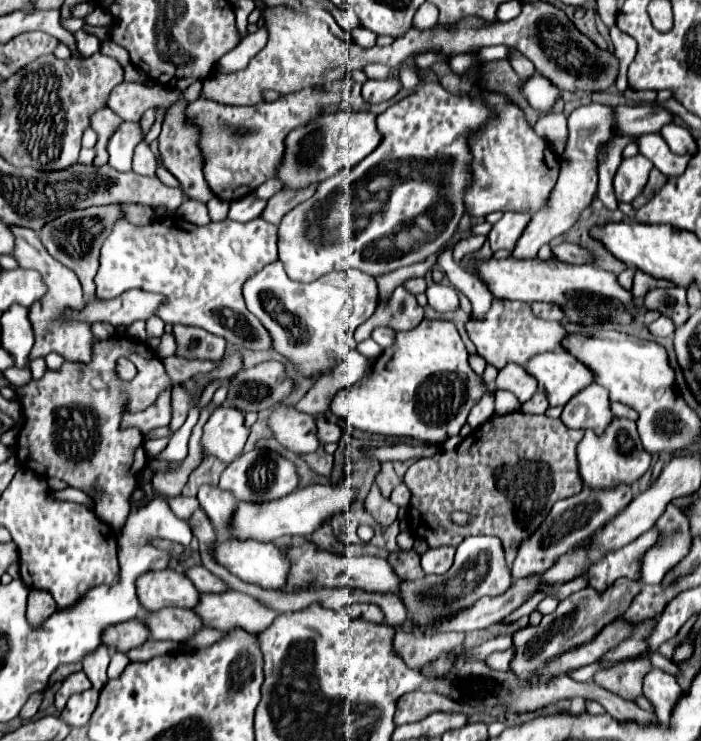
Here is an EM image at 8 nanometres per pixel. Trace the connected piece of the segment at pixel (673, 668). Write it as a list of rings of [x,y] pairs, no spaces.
[[[652,654],[651,656],[649,656],[649,660],[651,661],[651,664],[654,668],[659,668],[674,676],[677,676],[679,673],[677,666],[660,654]]]

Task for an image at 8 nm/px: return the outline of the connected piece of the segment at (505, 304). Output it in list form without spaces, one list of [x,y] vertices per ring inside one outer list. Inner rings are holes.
[[[494,299],[484,321],[470,319],[466,323],[466,331],[476,345],[476,351],[498,369],[502,369],[510,361],[526,365],[526,359],[532,359],[532,355],[556,351],[560,349],[562,339],[568,335],[566,327],[560,321],[544,321],[534,317],[528,303],[502,301],[502,299]]]

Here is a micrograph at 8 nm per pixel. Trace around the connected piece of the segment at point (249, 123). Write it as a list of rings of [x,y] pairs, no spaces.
[[[310,87],[292,95],[284,95],[274,103],[258,103],[256,107],[222,105],[208,99],[188,103],[184,115],[188,123],[200,129],[198,147],[204,161],[202,169],[212,193],[218,199],[236,201],[256,191],[276,173],[278,161],[284,153],[284,137],[288,135],[288,131],[316,119],[322,105],[344,101],[346,93],[348,89],[340,93],[324,93],[318,87]]]

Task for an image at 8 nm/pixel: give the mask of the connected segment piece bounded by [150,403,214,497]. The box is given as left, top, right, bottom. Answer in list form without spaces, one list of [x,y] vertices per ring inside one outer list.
[[[209,403],[201,410],[198,423],[194,426],[194,433],[190,437],[190,453],[188,453],[186,459],[182,459],[182,461],[158,461],[156,459],[156,461],[150,463],[150,469],[154,469],[156,475],[164,477],[164,479],[154,479],[152,481],[152,485],[158,491],[162,491],[162,493],[166,493],[170,497],[180,495],[182,487],[188,481],[188,475],[202,463],[202,459],[204,459],[204,451],[202,451],[200,444],[202,428],[213,409],[214,407]]]

